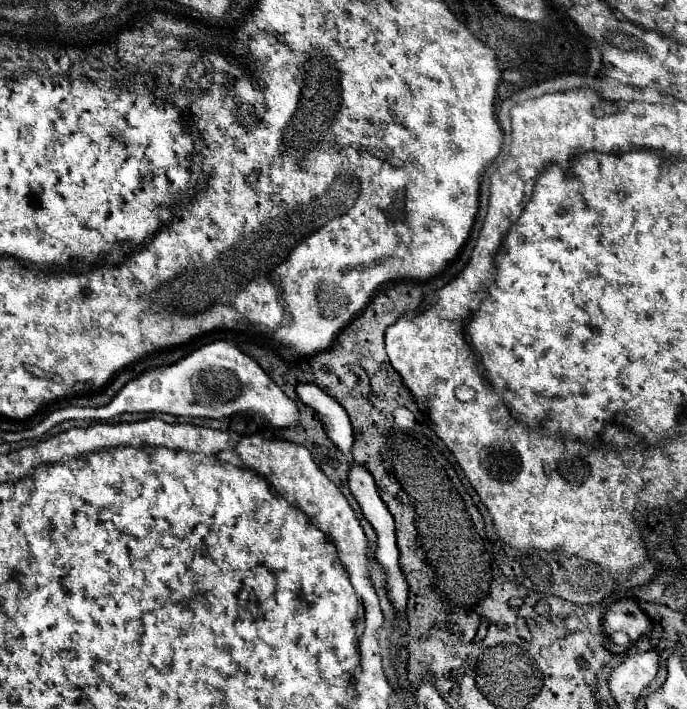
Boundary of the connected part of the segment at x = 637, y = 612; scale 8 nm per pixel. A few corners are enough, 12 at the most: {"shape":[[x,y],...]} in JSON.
{"shape":[[618,600],[602,618],[606,650],[620,654],[610,642],[626,632],[634,642],[650,628],[650,618],[634,600]]}

